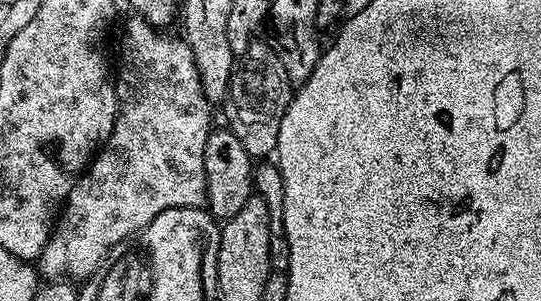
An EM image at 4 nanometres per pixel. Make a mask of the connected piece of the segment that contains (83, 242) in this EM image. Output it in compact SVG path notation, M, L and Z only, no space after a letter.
M131 16L126 30L122 33L122 50L118 53L118 65L116 61L116 84L114 93L118 96L118 114L114 117L114 126L110 132L110 138L106 144L98 150L96 156L91 160L88 168L82 176L75 181L72 191L66 197L66 204L60 210L60 216L51 232L44 251L38 256L36 268L43 278L46 279L85 279L97 273L100 266L109 258L110 250L115 245L127 240L139 233L156 215L160 215L169 209L193 209L201 206L206 200L206 172L204 171L204 143L208 139L212 128L210 122L210 109L212 103L204 95L204 87L200 83L200 71L196 67L196 59L192 53L192 47L181 37L169 37L169 32L157 29L149 25L143 17Z

